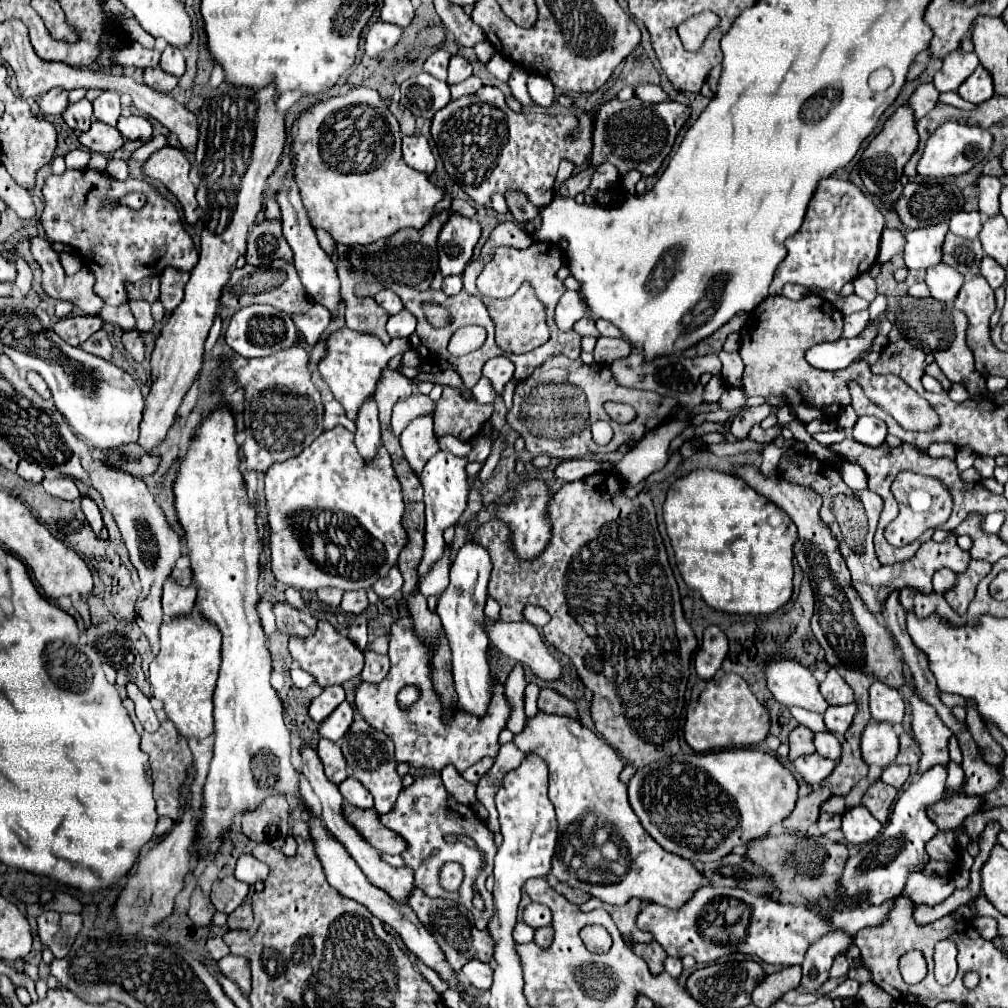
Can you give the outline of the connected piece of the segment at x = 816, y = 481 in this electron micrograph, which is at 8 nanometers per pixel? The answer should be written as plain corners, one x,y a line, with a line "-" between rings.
801,453
797,459
781,459
777,469
785,481
797,483
797,485
799,483
809,485
813,491
817,491
823,497
821,519
829,525
833,535
837,535
841,555
843,555
843,559
851,571
851,577
853,577
853,587
859,593
859,597
865,601
865,605
869,605
869,609
873,609
873,613
881,613
885,597
893,589
903,589
907,585
907,587
919,589
923,593
933,591
931,575
939,567
949,567
955,573
959,573
959,571
963,573
967,569
971,555
967,551
959,549
955,535
949,535
941,543
935,543
935,541
921,543
917,553
905,563
893,563
893,565
879,563
879,559
873,551
873,535
877,529
879,515
883,511
883,499
877,493
873,493
869,489
865,489
865,491
849,489
833,465
823,463
823,461
819,461
807,453

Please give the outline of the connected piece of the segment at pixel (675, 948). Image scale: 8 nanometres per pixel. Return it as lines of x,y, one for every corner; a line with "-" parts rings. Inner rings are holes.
709,887
709,889
699,889
695,895
693,895
693,901
689,901
689,905
685,905
685,909
681,911
675,911
675,909
665,909
661,905
647,905
643,907
643,911
639,913
637,917
637,925
639,929
645,929
645,931
651,931
655,935
655,941
661,943
661,947
667,951
667,955
673,955
673,957
685,957
685,955
691,955
695,957
697,963
711,963
715,959
719,959
719,949
723,945
717,945
715,941
707,939
701,935
699,931
699,917
703,913
703,909
707,909
709,905
715,905
723,899
739,899
741,903
749,903
749,893
743,891
743,889
727,889
727,887

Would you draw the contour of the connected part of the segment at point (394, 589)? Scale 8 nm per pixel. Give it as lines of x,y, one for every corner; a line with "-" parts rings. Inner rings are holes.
391,567
389,573
387,573
387,577
379,579
379,581
373,585
373,591
375,591
381,599
387,599
387,597
399,595
401,587
403,587
403,577
401,577
401,573
399,573
397,567

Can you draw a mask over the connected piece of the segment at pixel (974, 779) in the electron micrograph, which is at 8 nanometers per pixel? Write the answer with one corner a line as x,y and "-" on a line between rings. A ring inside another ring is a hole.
955,707
953,715
963,725
963,729
959,733
955,733
959,747
963,751
962,768
965,773
963,795
987,793
989,789
997,787
997,769
989,769
989,765
985,765
985,761
979,755
978,746
975,745
971,733
967,729
967,723
965,723
965,709

